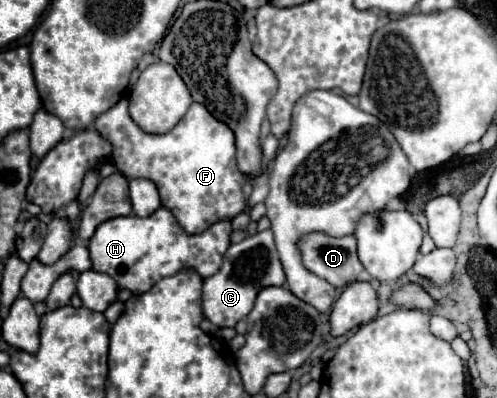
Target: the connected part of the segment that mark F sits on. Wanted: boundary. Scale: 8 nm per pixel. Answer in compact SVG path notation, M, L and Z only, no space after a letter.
M121 98L109 112L101 114L95 120L95 128L101 132L103 138L107 138L113 144L113 164L119 168L119 172L127 180L147 178L155 182L161 196L161 204L173 212L173 216L187 234L199 234L211 224L223 218L231 220L233 216L245 210L245 200L241 192L245 178L237 170L235 162L235 136L223 122L215 120L203 104L193 102L187 114L179 120L179 124L173 130L165 134L147 134L131 120L127 112L127 98Z

